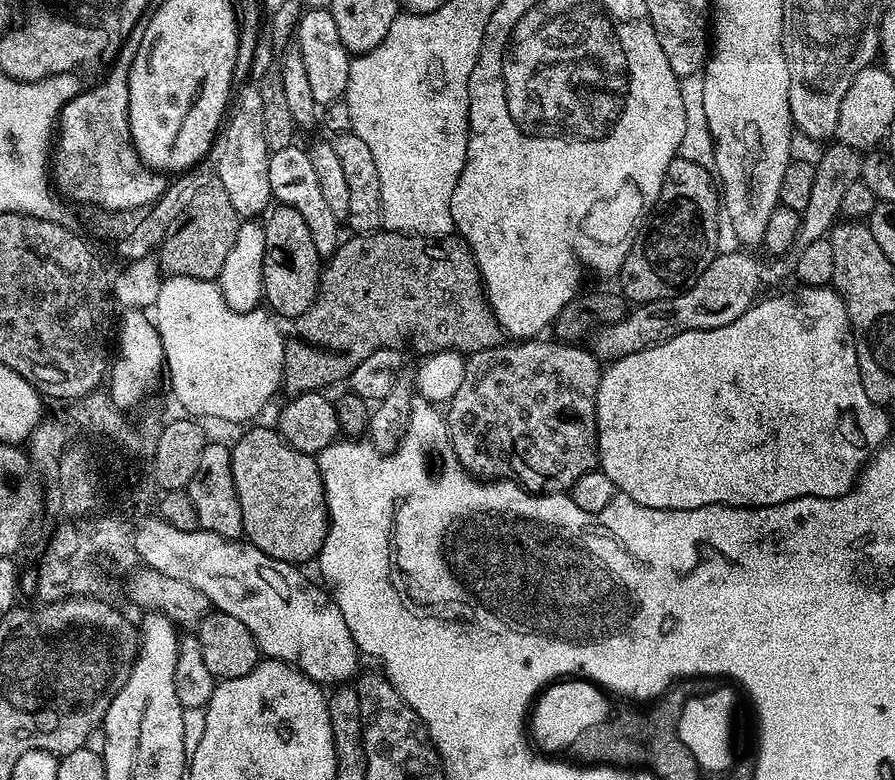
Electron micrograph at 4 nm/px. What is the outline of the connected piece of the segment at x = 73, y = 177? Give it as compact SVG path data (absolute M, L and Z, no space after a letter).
M139 35L129 36L118 50L115 60L103 73L104 80L98 81L93 88L85 87L77 92L75 98L66 102L66 106L60 111L58 127L54 132L54 143L50 149L50 180L55 191L73 205L87 206L89 202L96 201L108 204L108 207L123 208L148 201L161 190L164 176L153 174L140 163L140 156L132 146L132 135L128 129L128 75L139 44Z

